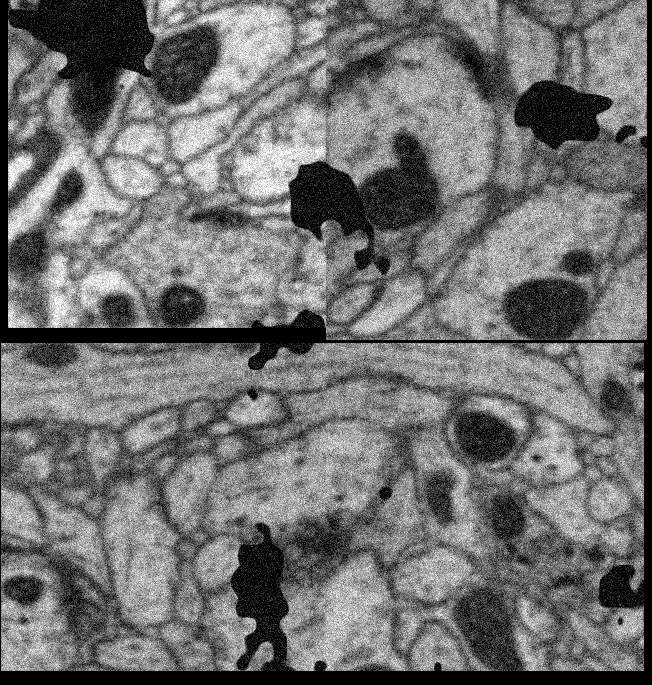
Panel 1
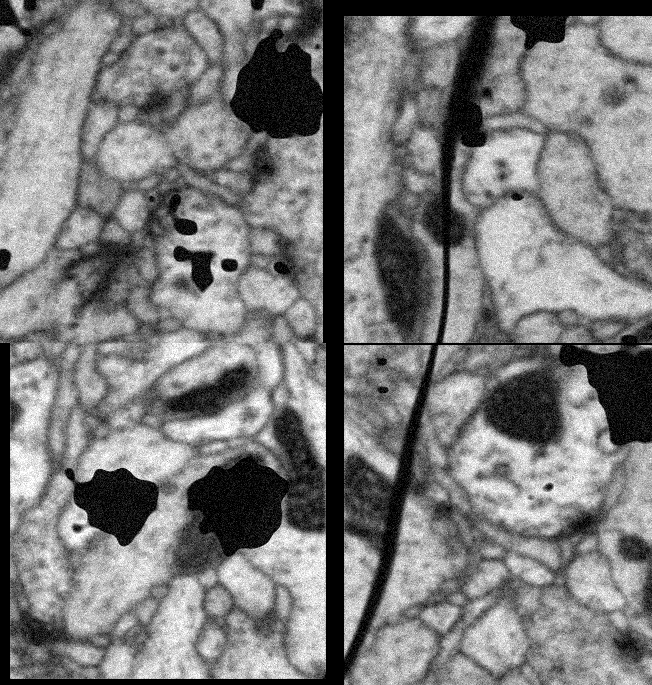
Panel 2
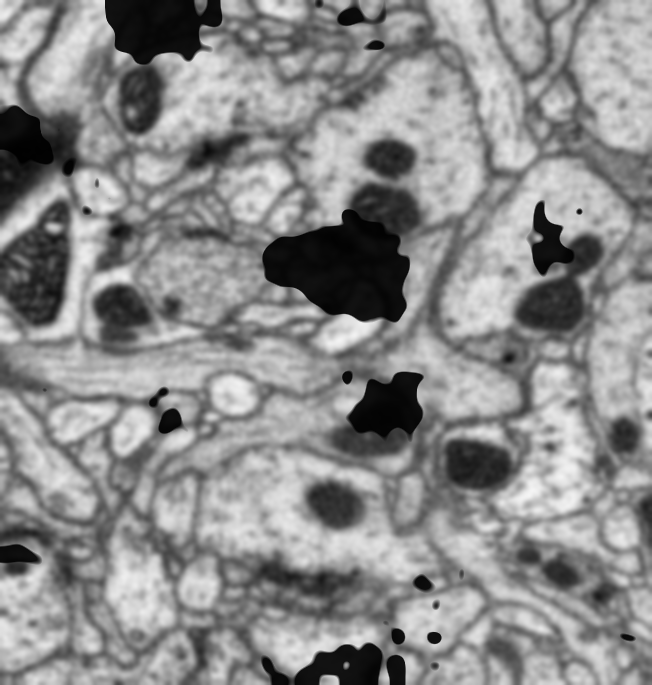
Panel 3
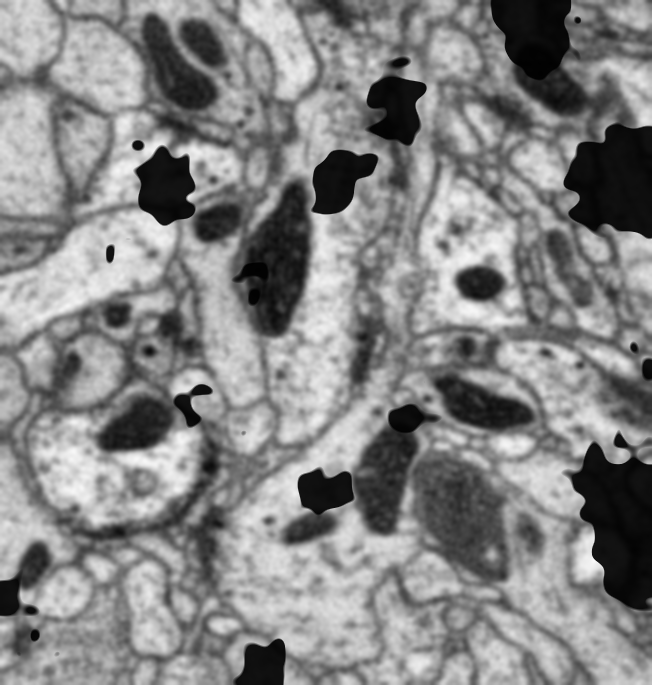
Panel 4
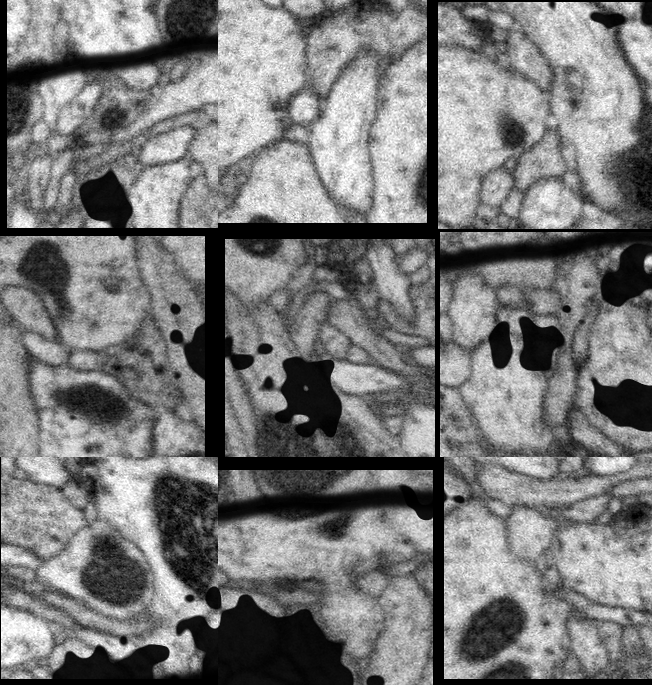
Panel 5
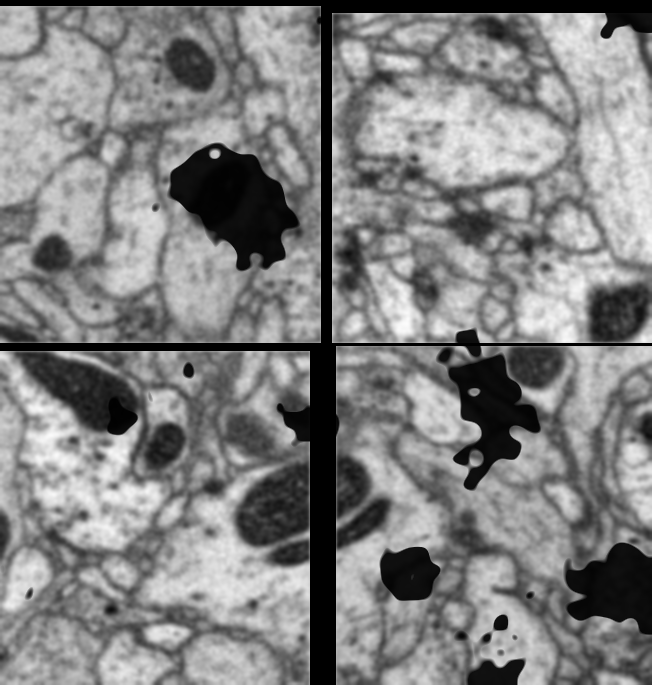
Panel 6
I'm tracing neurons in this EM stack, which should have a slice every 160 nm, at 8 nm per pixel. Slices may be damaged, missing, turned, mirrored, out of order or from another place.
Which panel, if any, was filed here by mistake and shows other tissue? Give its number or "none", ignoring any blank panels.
none

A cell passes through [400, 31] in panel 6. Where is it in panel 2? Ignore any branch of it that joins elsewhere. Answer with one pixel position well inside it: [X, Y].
[205, 32]

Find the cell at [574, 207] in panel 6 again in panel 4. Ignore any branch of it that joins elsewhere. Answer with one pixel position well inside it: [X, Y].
[592, 242]

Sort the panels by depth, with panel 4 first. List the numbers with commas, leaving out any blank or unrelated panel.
4, 2, 6, 5, 3, 1

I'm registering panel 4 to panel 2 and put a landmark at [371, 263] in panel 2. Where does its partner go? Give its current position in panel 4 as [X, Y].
[305, 246]

